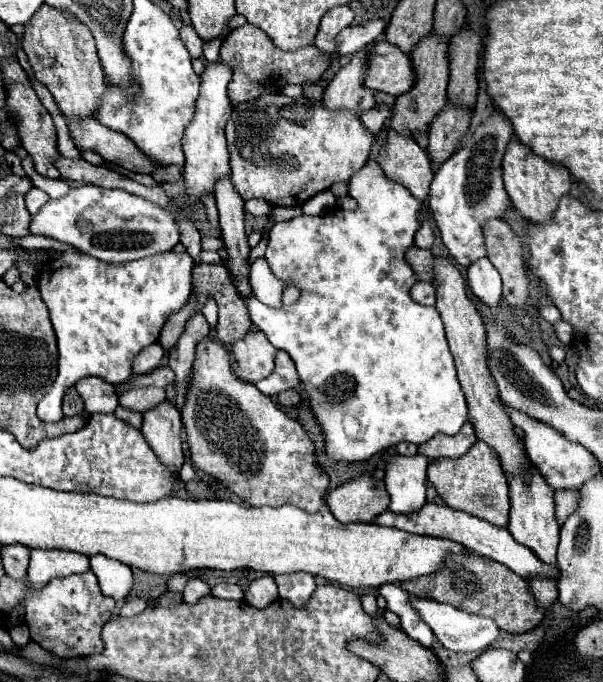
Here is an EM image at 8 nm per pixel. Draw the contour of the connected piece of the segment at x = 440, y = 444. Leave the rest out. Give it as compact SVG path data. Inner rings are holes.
M464 423L462 431L456 435L434 435L428 443L422 443L418 447L420 455L426 455L428 459L438 459L438 457L460 457L464 455L472 443L476 441L474 427L470 423Z

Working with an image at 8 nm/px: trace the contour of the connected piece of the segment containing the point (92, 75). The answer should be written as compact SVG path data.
M42 5L40 11L26 23L22 47L34 69L34 77L54 95L56 105L68 123L76 119L92 119L106 91L106 79L88 27L68 19L68 15L56 11L54 7Z

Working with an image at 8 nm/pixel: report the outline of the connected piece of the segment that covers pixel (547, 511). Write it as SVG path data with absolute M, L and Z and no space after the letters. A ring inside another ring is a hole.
M532 465L532 475L526 479L510 479L510 523L508 531L512 537L528 547L532 553L536 553L538 559L542 559L548 565L556 565L556 549L558 549L558 533L560 525L554 517L554 491L548 487L540 471Z

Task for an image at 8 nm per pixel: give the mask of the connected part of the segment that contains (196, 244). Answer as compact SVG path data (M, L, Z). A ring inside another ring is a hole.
M180 219L178 227L180 227L180 243L186 247L188 255L194 259L194 263L200 263L198 255L200 255L202 249L200 249L200 233L198 233L198 229L192 223L188 223L186 219Z

